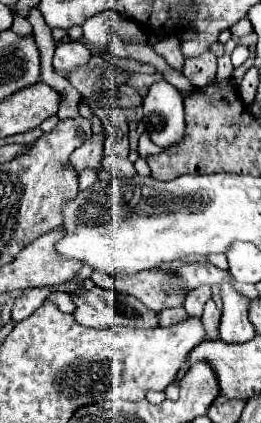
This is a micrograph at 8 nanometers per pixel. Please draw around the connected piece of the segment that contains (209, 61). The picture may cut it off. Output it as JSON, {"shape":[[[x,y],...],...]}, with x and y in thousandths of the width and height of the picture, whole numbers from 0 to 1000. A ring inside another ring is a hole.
{"shape":[[[785,121],[778,130],[747,135],[747,139],[709,139],[709,158],[701,158],[701,177],[747,201],[747,206],[785,206],[824,187],[831,173],[831,135],[816,130],[816,121]]]}

